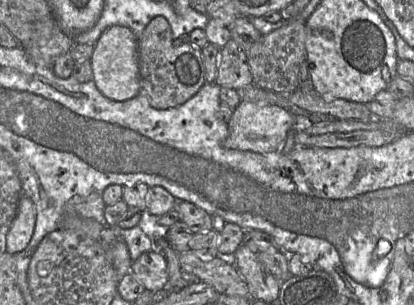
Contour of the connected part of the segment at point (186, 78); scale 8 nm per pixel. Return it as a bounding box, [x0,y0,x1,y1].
[138,17,206,110]

